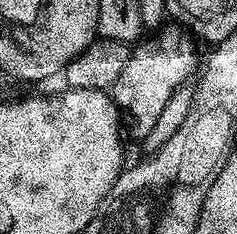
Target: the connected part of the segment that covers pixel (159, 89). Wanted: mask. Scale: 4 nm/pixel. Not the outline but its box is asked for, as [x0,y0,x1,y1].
[108,27,194,142]

